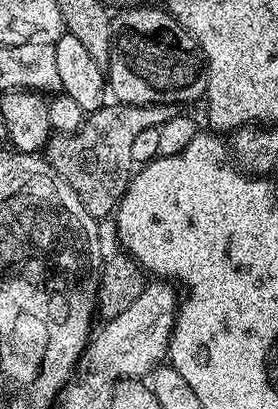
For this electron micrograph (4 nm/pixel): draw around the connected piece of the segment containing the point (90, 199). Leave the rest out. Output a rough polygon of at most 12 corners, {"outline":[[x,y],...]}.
{"outline":[[109,102],[74,134],[53,134],[49,165],[103,221],[120,206],[142,129],[170,103]]}

